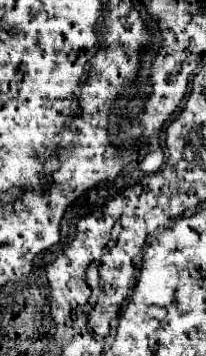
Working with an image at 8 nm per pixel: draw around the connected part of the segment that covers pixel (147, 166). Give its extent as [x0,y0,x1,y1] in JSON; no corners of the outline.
[140,142,164,174]

